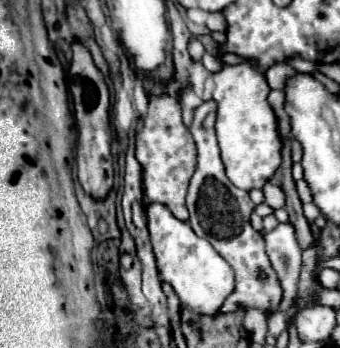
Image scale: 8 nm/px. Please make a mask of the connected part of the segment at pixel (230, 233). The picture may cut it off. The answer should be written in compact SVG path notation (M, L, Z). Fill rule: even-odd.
M208 101L202 103L194 111L194 121L190 125L190 133L196 143L196 171L190 179L188 187L188 197L186 197L186 207L190 211L190 227L194 233L202 239L206 239L234 269L236 275L236 287L224 301L220 313L236 311L240 307L244 309L260 309L262 313L272 313L278 309L280 299L282 299L282 287L278 281L276 271L272 269L268 255L266 255L266 245L264 245L264 235L258 233L250 225L250 213L254 211L254 203L248 197L248 191L242 191L230 183L224 171L224 163L220 159L220 149L216 141L216 103ZM264 271L264 279L258 277L258 273Z

